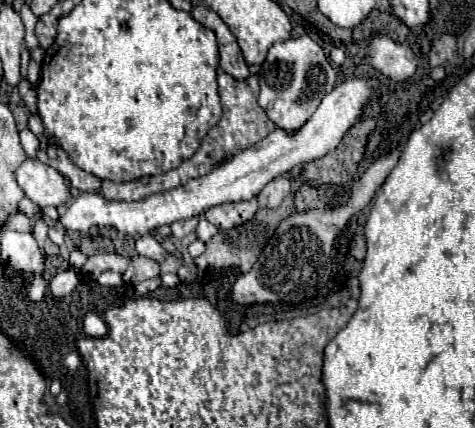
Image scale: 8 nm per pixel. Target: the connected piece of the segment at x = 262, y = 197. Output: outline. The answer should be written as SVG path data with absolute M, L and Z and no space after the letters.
M278 176L262 188L262 192L258 194L258 202L262 208L278 208L280 202L290 194L290 190L292 180L288 176Z

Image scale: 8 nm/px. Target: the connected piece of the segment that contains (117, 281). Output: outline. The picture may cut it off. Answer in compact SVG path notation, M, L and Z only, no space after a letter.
M106 271L101 273L96 279L102 286L119 288L124 285L123 277L120 273Z

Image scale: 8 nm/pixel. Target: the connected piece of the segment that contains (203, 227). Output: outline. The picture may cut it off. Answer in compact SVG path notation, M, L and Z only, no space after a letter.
M200 216L200 222L198 222L198 226L196 226L196 236L198 236L202 242L208 242L208 240L212 238L212 234L216 234L216 232L218 232L216 226L210 224L204 216Z

